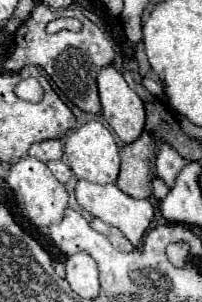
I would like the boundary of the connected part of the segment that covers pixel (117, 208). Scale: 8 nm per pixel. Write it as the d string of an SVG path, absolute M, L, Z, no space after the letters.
M80 179L76 183L76 201L82 209L86 209L92 217L98 217L102 219L104 223L108 225L114 225L122 231L122 235L134 245L134 247L140 247L142 243L142 237L154 217L154 209L150 205L148 199L134 199L126 193L122 193L114 183L108 183L108 185L96 185L96 183L90 183L90 181L84 181Z

